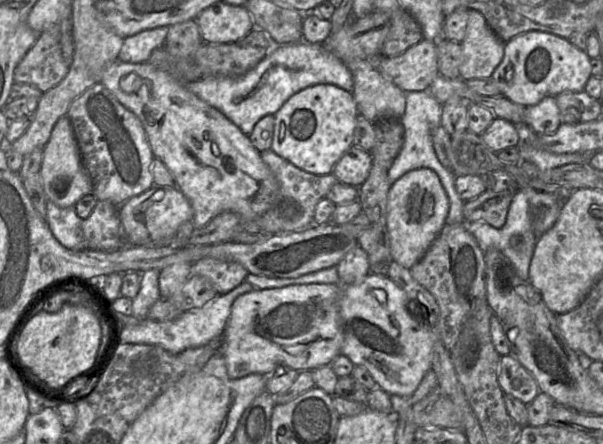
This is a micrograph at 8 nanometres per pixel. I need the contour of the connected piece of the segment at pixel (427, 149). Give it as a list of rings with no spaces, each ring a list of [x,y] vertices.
[[[408,91],[405,92],[406,107],[400,121],[404,127],[404,143],[388,170],[388,179],[391,184],[396,182],[405,173],[418,169],[430,168],[438,175],[442,186],[444,187],[449,203],[450,209],[446,218],[445,225],[452,225],[464,222],[463,206],[465,202],[459,197],[455,189],[456,175],[448,168],[445,168],[439,161],[433,147],[432,135],[433,131],[441,126],[442,104],[428,91]]]

